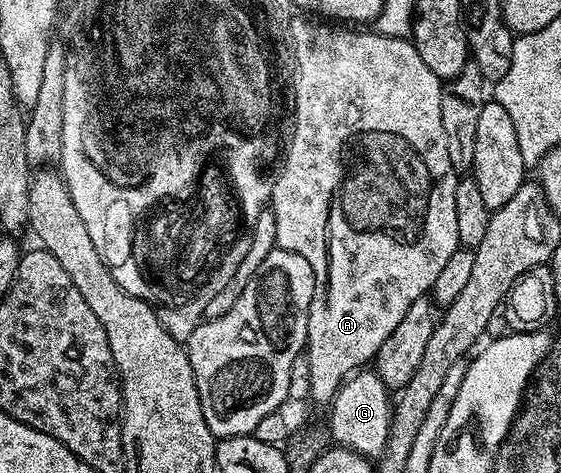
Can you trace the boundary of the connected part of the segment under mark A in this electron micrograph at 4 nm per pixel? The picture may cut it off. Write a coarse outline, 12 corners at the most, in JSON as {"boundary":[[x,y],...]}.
{"boundary":[[289,20],[277,246],[332,403],[461,246],[442,79]]}

